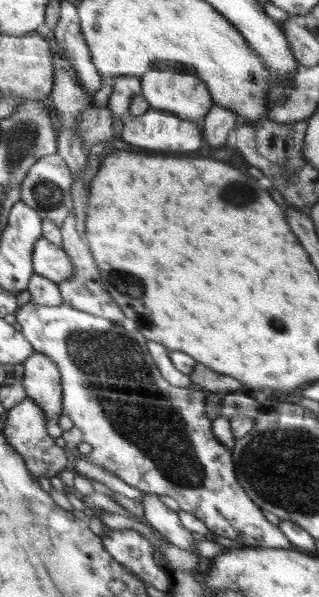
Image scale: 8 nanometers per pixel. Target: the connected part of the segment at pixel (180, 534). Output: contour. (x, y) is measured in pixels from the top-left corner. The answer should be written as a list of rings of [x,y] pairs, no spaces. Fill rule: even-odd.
[[[145,493],[142,498],[142,505],[145,509],[143,520],[160,532],[161,535],[175,546],[181,547],[194,555],[197,555],[200,562],[200,554],[196,552],[196,541],[191,535],[191,530],[181,525],[178,513],[169,510],[164,503],[159,501],[157,495]]]

